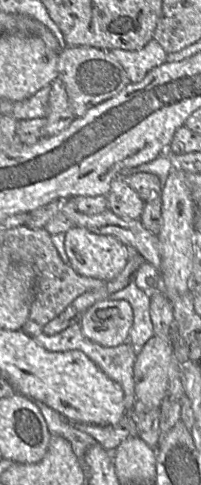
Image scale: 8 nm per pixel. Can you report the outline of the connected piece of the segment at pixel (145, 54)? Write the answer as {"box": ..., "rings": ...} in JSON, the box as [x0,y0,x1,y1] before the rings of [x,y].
{"box":[109,39,168,83],"rings":[[[154,39],[137,51],[113,49],[109,53],[121,64],[130,83],[141,82],[149,71],[165,63],[168,55]]]}

